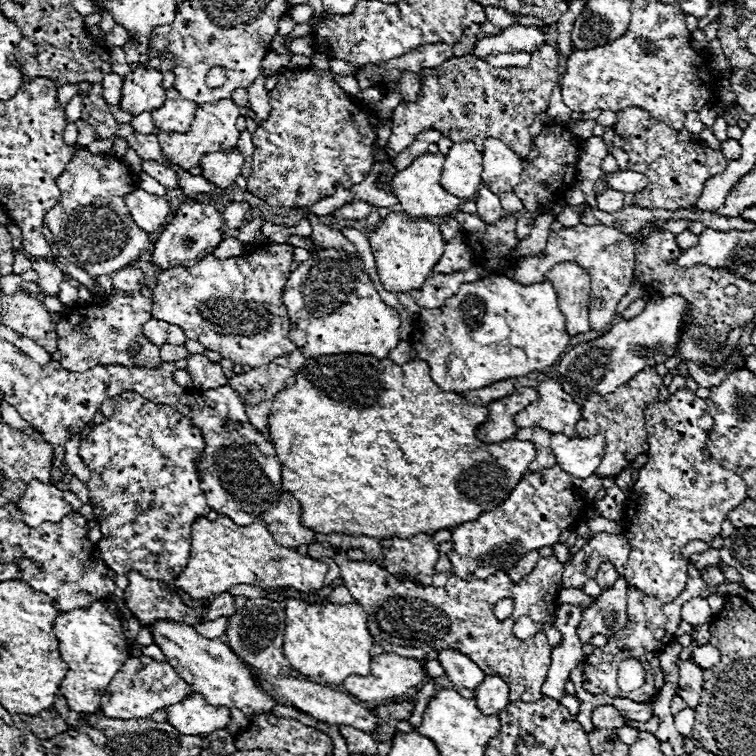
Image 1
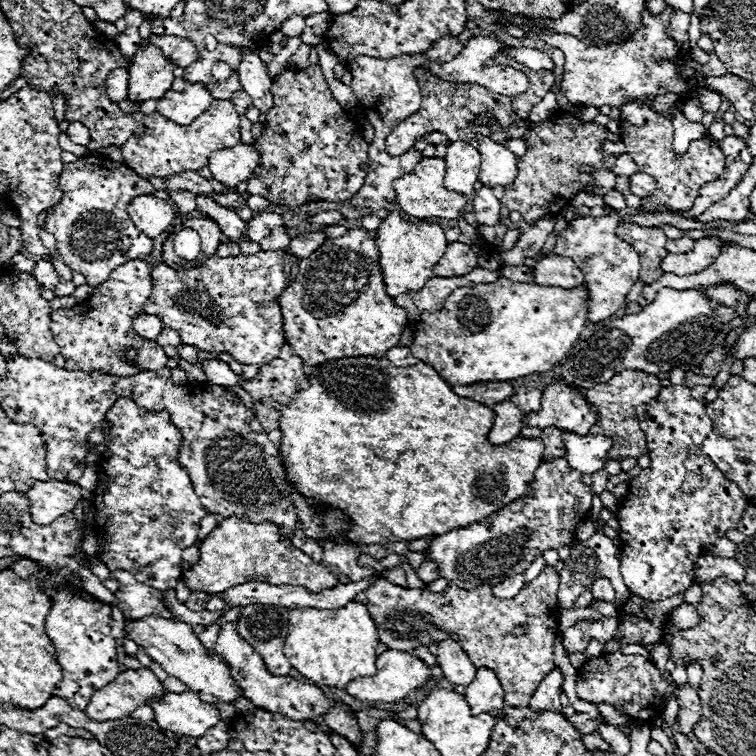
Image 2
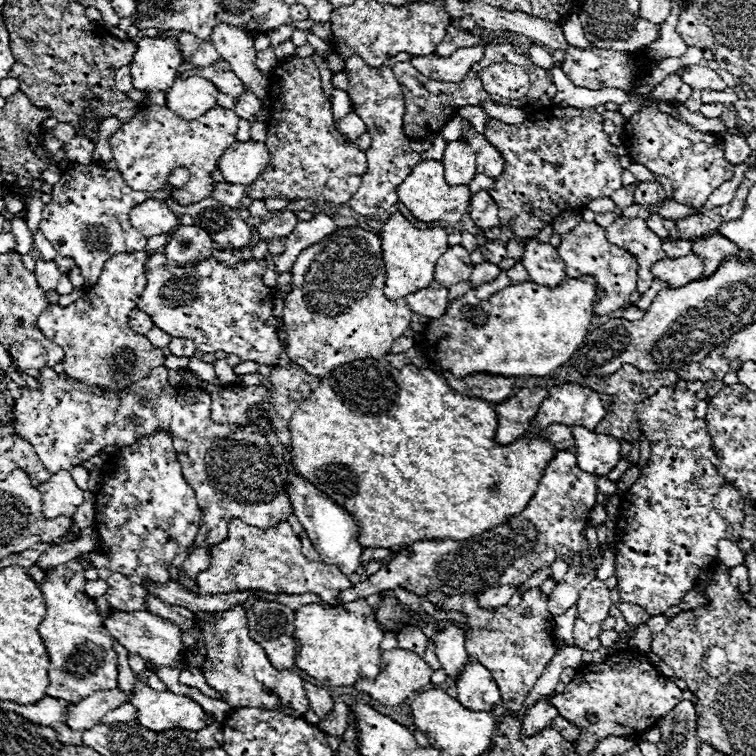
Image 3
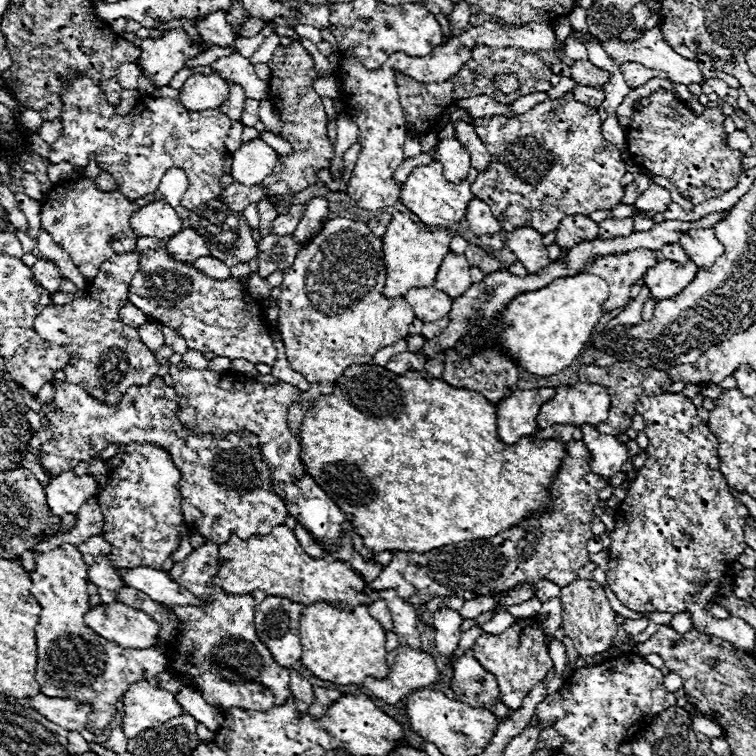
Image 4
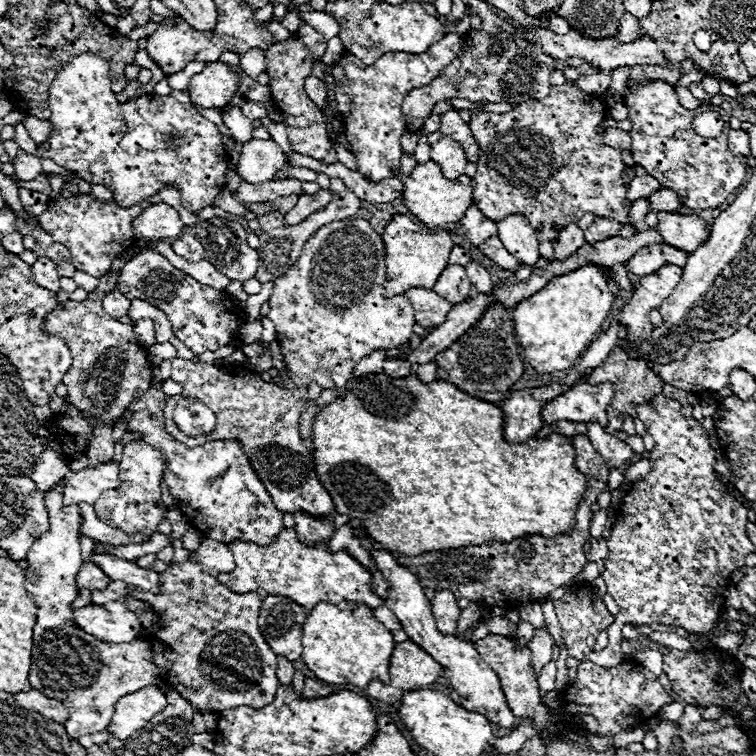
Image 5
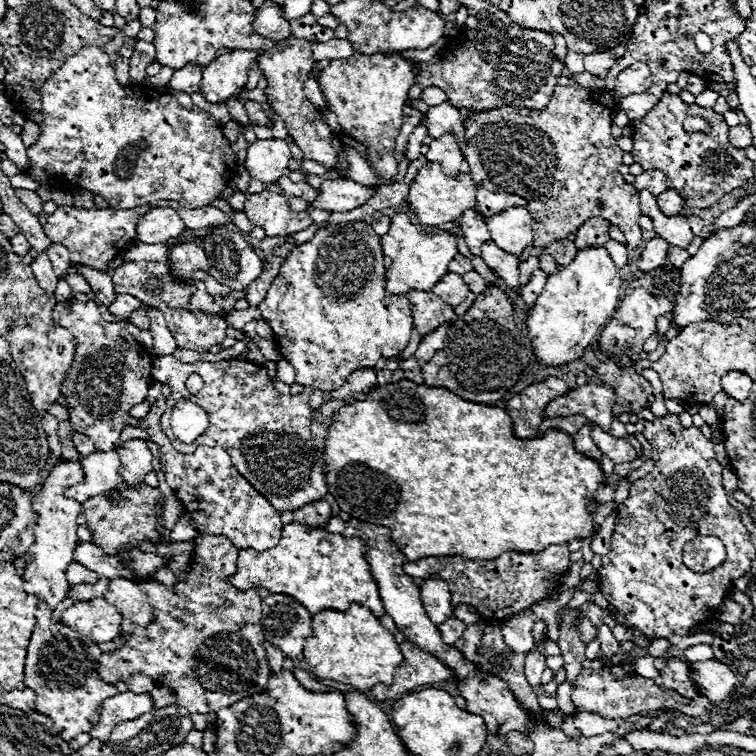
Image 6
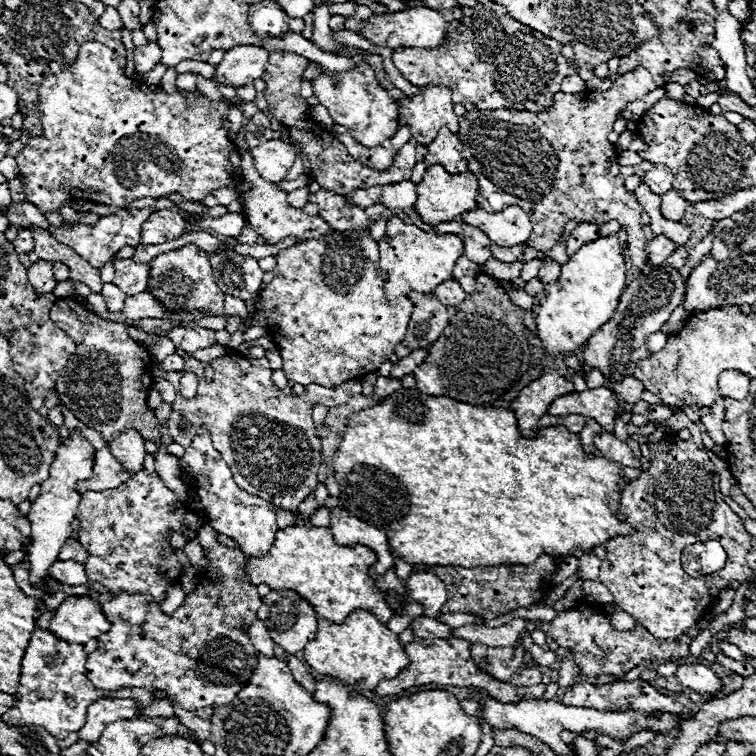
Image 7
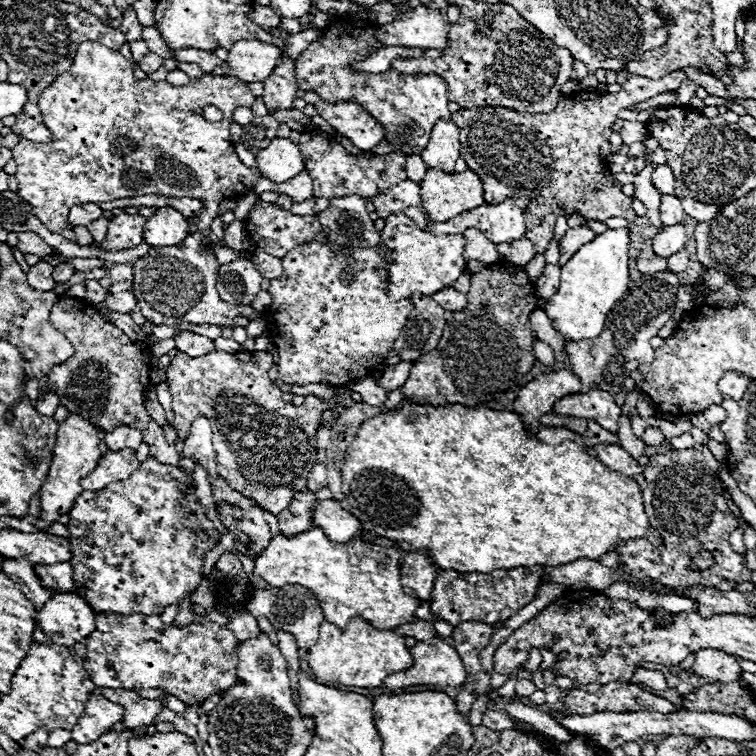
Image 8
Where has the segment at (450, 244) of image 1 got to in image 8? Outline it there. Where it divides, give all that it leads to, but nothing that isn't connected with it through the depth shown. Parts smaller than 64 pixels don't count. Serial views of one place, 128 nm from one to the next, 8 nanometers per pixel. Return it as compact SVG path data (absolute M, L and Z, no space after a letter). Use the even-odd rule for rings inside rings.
M450 286L448 290L440 290L440 292L432 294L432 298L434 298L444 310L452 310L452 312L462 310L462 308L466 308L466 304L468 304L466 294L458 292L458 290L452 288L452 286Z

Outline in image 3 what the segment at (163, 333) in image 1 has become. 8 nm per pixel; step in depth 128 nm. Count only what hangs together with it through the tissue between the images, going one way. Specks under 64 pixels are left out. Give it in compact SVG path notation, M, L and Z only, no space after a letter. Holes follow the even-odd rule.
M138 308L130 312L130 320L128 320L128 322L130 322L132 330L136 330L138 334L144 334L144 336L154 328L152 318L150 318L148 314L144 314L142 310L138 310Z

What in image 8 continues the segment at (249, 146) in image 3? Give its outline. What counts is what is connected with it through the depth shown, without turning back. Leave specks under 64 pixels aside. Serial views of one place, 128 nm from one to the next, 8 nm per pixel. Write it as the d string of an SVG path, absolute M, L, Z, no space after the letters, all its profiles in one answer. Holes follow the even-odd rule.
M274 138L264 150L256 154L258 170L264 178L280 184L288 182L304 170L304 160L298 144L288 138Z

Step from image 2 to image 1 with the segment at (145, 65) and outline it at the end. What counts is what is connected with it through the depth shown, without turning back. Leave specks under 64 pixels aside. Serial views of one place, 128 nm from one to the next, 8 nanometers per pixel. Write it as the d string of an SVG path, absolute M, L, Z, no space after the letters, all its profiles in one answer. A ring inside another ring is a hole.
M136 68L132 74L124 76L124 90L118 106L132 116L140 116L142 112L160 108L166 100L164 92L162 74L158 70Z

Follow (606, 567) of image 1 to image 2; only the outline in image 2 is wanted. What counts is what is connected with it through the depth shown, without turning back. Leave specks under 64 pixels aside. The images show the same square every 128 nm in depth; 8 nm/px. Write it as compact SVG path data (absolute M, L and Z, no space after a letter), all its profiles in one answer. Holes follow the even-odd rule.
M598 578L594 584L592 584L592 596L596 598L596 600L604 600L604 602L614 602L614 588L612 588L612 584L610 584L610 580L608 578Z

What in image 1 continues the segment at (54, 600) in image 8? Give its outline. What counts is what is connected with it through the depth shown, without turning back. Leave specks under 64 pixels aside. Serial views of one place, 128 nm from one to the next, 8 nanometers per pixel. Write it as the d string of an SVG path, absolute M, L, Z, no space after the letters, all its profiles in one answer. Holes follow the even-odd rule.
M156 622L148 628L152 630L154 642L162 648L166 660L192 686L192 690L202 694L212 706L238 708L244 714L272 714L272 708L278 706L274 698L260 690L252 670L244 666L236 654L232 654L222 638L204 638L192 626L180 626L174 622Z

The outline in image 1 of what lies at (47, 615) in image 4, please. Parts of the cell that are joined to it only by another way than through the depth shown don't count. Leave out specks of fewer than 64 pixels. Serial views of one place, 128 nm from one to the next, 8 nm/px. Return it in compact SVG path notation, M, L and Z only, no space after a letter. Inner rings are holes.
M104 600L92 604L88 610L72 610L58 614L54 634L60 640L60 656L68 662L68 674L60 686L60 694L68 700L74 712L92 714L100 708L100 698L116 670L130 658L130 642L122 634L122 618L114 602Z

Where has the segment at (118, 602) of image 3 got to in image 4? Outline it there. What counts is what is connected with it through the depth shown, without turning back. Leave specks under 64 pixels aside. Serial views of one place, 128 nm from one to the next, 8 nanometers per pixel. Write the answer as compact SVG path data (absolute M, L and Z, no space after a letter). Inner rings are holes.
M96 558L94 566L88 568L88 582L98 586L100 600L104 604L116 602L116 592L124 586L124 582L120 582L120 574L116 574L108 558Z

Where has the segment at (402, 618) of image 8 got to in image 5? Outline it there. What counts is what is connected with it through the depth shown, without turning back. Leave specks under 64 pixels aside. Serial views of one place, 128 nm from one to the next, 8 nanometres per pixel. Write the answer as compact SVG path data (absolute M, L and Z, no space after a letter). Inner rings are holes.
M284 528L270 546L236 540L230 542L228 548L234 554L236 566L232 572L218 574L218 580L236 594L264 588L268 594L286 596L308 610L312 610L318 602L362 602L372 610L382 604L382 600L370 590L372 574L360 562L346 552L330 552L324 544L314 548L304 546L298 542L294 528Z

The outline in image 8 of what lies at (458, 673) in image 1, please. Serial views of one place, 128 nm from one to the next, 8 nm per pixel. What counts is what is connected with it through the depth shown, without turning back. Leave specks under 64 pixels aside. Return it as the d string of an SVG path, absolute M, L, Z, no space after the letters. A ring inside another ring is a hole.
M424 550L408 552L402 562L402 586L408 596L414 596L422 602L432 600L432 586L436 578L436 566L430 562Z

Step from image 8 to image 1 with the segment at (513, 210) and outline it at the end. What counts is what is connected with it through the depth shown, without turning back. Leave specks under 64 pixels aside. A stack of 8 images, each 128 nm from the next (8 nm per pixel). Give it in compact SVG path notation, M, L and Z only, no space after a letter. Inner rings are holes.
M576 262L556 264L546 280L552 282L560 298L560 310L566 318L568 334L584 334L588 326L588 302L590 302L590 276Z

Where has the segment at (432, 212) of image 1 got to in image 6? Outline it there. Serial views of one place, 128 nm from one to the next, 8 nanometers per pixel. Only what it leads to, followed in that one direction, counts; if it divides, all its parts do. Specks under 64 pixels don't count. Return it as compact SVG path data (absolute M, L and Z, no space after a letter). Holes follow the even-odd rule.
M428 162L410 184L408 206L422 226L440 226L454 222L458 216L462 216L464 210L476 206L476 184L470 174L458 174L456 178L450 178L436 162Z

